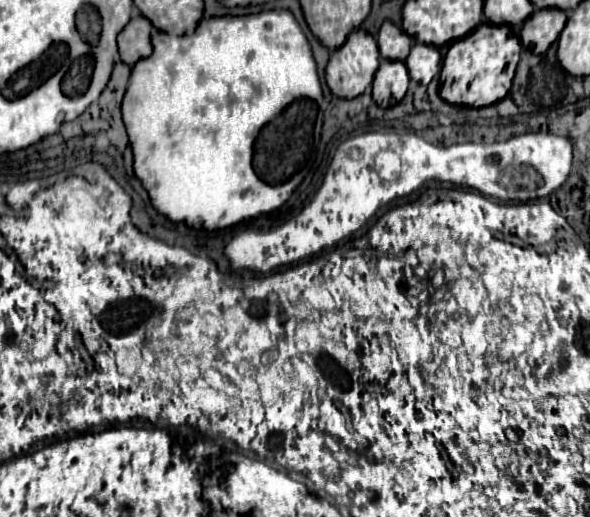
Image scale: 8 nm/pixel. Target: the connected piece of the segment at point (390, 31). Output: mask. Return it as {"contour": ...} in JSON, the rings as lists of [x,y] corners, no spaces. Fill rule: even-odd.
{"contour":[[[384,22],[378,32],[378,48],[380,56],[386,60],[406,60],[410,52],[410,38],[392,22]]]}

